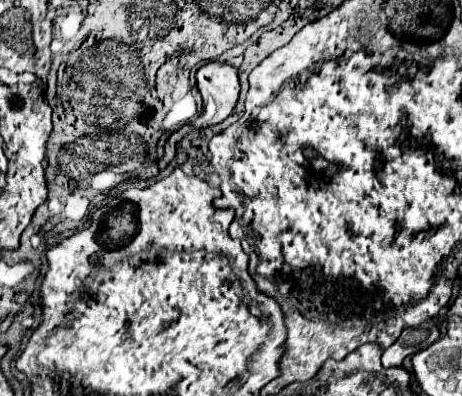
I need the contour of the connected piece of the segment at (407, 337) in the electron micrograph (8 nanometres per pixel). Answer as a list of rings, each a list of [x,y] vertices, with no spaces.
[[[424,322],[416,328],[404,328],[400,338],[382,352],[382,366],[384,368],[400,366],[406,356],[420,352],[422,348],[430,346],[438,338],[440,338],[440,332],[438,332],[436,324],[432,324],[432,322]]]

